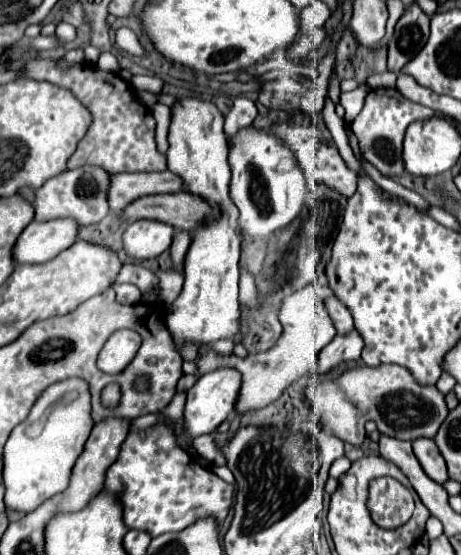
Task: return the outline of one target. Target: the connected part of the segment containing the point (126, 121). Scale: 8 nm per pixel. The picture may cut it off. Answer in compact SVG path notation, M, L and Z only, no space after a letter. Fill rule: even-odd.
M52 59L28 61L24 67L28 77L32 79L46 79L54 85L70 89L82 105L88 107L92 113L92 127L88 129L86 137L78 143L76 153L70 157L68 167L80 167L84 163L94 163L106 167L108 171L122 173L122 171L166 171L166 157L156 149L156 119L152 111L134 99L134 89L130 83L120 79L118 73L100 73L96 67L72 67L62 71L56 67Z

